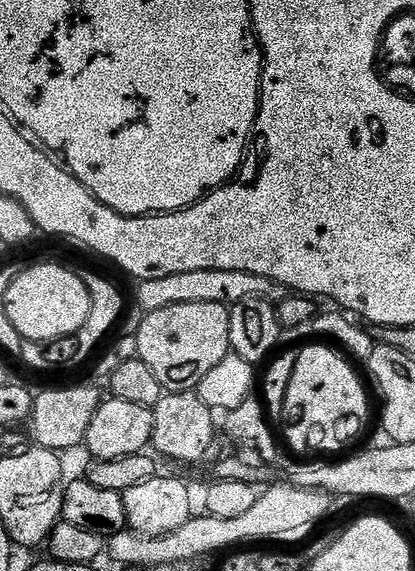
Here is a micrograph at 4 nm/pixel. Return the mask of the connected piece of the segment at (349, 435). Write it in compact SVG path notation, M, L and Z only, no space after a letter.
M324 342L316 343L320 344L312 344L309 348L299 349L296 352L294 378L290 378L290 386L286 390L282 440L285 445L288 443L296 452L340 452L347 444L352 444L359 438L360 431L368 420L368 396L364 393L355 370L347 364L349 361L335 347Z

